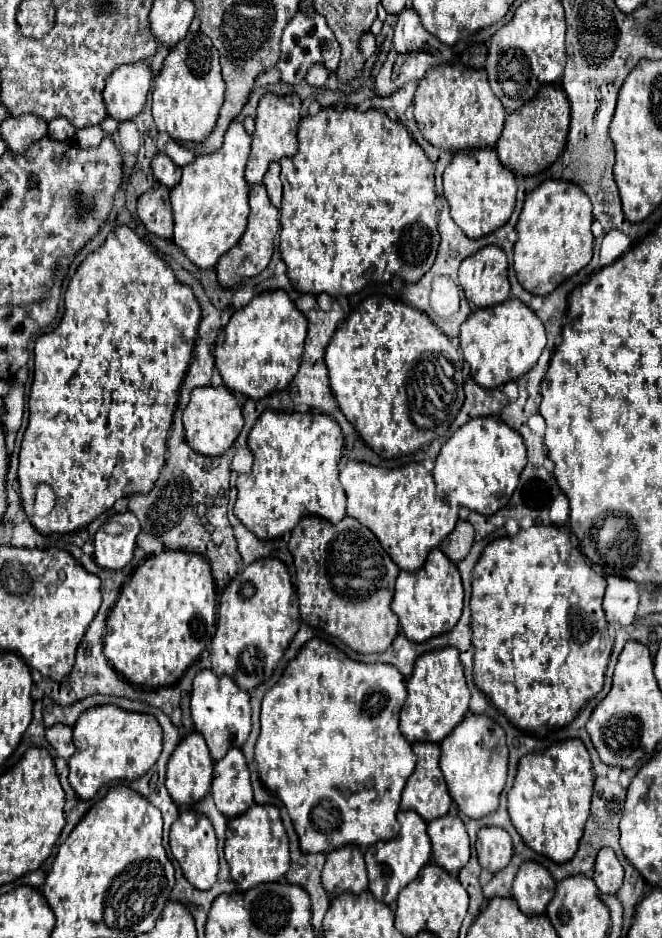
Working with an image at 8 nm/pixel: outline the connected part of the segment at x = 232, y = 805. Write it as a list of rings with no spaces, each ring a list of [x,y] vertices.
[[[230,748],[230,752],[214,764],[212,796],[216,808],[226,818],[240,816],[246,808],[250,808],[250,804],[254,804],[250,772],[240,748]]]

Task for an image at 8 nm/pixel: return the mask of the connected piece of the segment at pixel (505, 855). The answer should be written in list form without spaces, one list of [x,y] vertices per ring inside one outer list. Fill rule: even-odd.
[[[484,826],[478,830],[476,852],[480,866],[494,872],[500,872],[508,866],[512,858],[512,838],[504,828]]]

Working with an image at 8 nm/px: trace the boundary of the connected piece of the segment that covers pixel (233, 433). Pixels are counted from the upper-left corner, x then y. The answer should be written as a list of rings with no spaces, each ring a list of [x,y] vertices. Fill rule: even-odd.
[[[224,386],[194,388],[190,392],[190,402],[182,414],[182,420],[184,420],[184,430],[186,430],[186,442],[190,444],[190,448],[196,450],[198,454],[206,454],[206,456],[224,454],[234,444],[234,440],[238,438],[238,434],[244,426],[242,410],[240,410],[234,394]]]

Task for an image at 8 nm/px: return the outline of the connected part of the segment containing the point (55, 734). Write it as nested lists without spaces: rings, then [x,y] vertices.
[[[56,724],[46,730],[46,740],[56,750],[56,754],[64,760],[68,760],[74,754],[74,742],[72,742],[72,728],[66,724]]]

